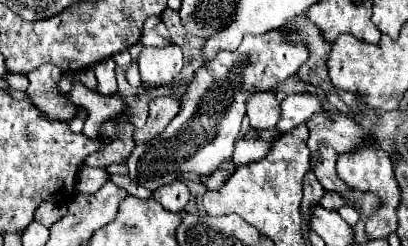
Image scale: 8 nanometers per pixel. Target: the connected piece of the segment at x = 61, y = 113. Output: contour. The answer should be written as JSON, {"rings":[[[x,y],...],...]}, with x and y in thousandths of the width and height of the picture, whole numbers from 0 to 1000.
{"rings":[[[98,268],[93,285],[78,285],[64,309],[74,325],[69,382],[83,431],[93,431],[127,488],[176,496],[191,439],[167,415],[157,382],[147,390],[147,374],[137,366],[142,325],[152,317],[152,285],[142,268]]]}

